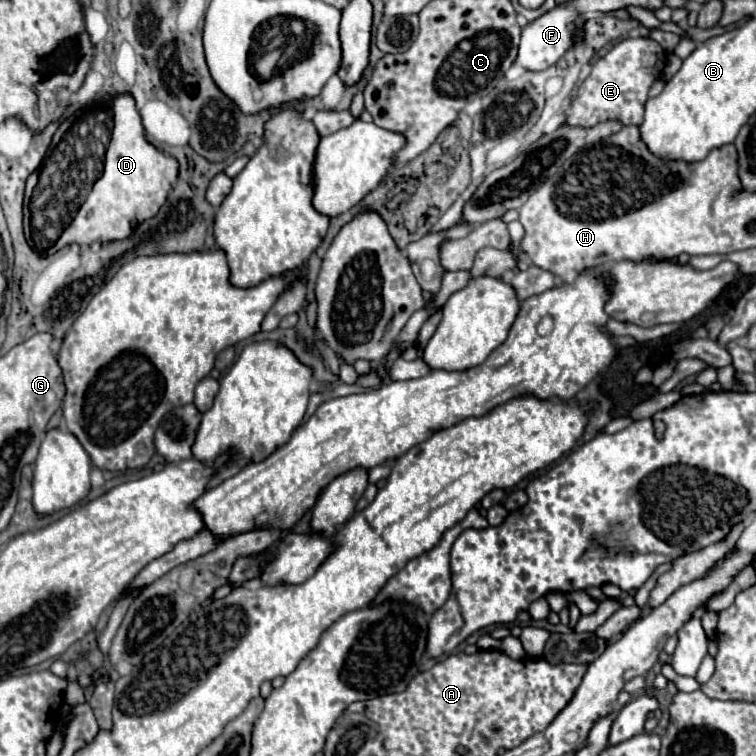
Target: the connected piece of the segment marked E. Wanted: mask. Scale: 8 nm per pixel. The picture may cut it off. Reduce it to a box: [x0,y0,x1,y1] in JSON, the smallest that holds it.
[564,39,666,127]

